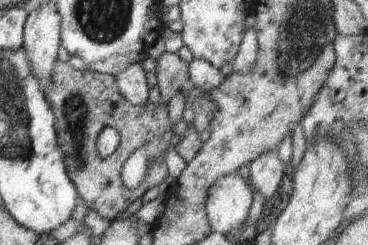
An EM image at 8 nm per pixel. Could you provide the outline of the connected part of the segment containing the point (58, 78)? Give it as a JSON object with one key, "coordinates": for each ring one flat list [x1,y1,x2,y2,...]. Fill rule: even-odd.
{"coordinates":[[164,52,156,59,157,84,162,95,162,103,146,102,135,106,116,89,114,76,93,70,77,70,70,63,57,60,54,63,52,81,43,85,44,97,54,114,54,127,58,137,58,147,64,157,64,165,72,185,88,210,96,211,104,219,117,219,131,203,140,199,154,185,160,185,167,177,166,152,152,163,146,179,136,189,128,189,122,183,122,168,134,151,148,145,152,139,164,135,170,128,167,103,170,97,193,87,188,77,189,64,178,54],[112,127,120,135,116,152,102,159,96,150,96,140,100,131]]}

